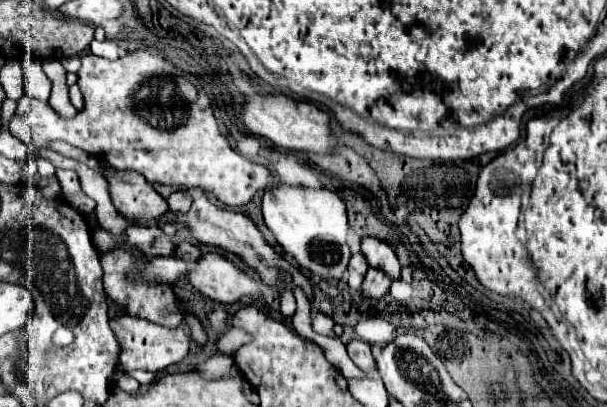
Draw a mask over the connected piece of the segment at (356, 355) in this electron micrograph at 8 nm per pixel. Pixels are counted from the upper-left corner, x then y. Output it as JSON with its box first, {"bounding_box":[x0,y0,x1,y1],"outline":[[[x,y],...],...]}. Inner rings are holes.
{"bounding_box":[348,341,376,375],"outline":[[[350,341],[348,343],[348,355],[350,359],[356,363],[358,369],[362,369],[366,375],[370,375],[370,371],[376,369],[376,363],[374,363],[374,357],[372,357],[372,349],[368,343],[364,341]]]}

